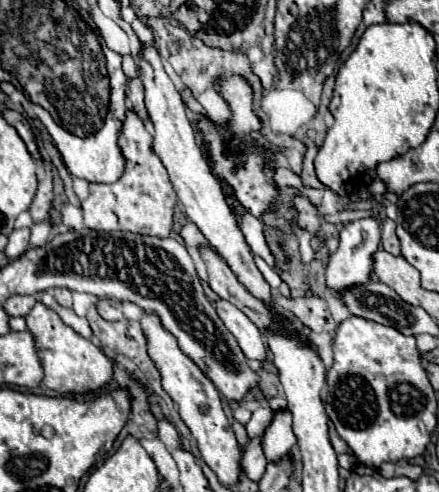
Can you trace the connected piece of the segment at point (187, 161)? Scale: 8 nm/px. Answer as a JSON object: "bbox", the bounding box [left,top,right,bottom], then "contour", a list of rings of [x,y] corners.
{"bbox":[131,18,271,300],"contour":[[[135,18],[131,22],[131,26],[143,44],[143,52],[139,56],[139,74],[141,74],[143,90],[145,90],[145,106],[149,112],[149,120],[153,124],[153,150],[159,156],[159,160],[163,162],[163,166],[167,168],[169,180],[177,192],[177,198],[179,198],[187,218],[203,232],[203,236],[211,242],[211,246],[221,254],[221,258],[229,264],[233,274],[239,278],[239,282],[253,296],[257,296],[259,300],[271,298],[269,284],[263,280],[261,272],[257,270],[251,250],[245,244],[245,238],[237,226],[237,220],[223,198],[221,184],[211,176],[209,164],[207,164],[205,156],[201,154],[199,144],[195,142],[195,130],[187,120],[187,106],[183,104],[183,100],[181,100],[175,84],[167,76],[167,72],[163,70],[161,56],[155,50],[153,30],[139,18]]]}

